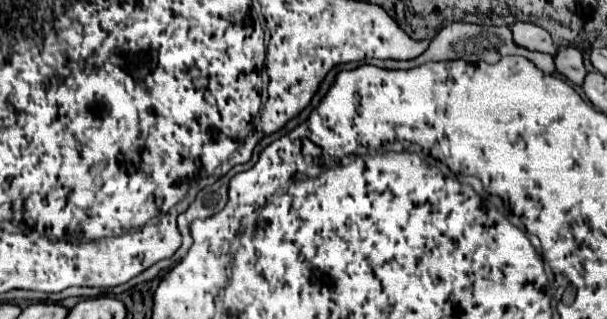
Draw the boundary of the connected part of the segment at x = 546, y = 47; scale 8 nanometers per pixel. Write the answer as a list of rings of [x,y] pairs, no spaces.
[[[514,23],[514,25],[510,25],[510,29],[514,33],[514,41],[526,49],[542,51],[542,53],[550,53],[550,55],[554,55],[554,51],[558,51],[558,45],[554,43],[552,35],[534,23]]]

